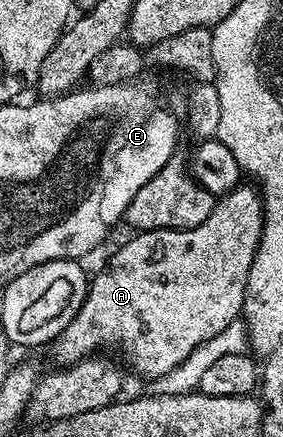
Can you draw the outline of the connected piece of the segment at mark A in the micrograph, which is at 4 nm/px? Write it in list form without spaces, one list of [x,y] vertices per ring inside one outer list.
[[[242,184],[235,187],[231,193],[220,195],[213,203],[211,216],[207,216],[207,220],[203,220],[203,224],[192,226],[189,230],[142,230],[134,233],[132,235],[134,238],[127,239],[110,256],[109,263],[97,275],[92,275],[89,290],[85,294],[85,299],[79,308],[79,312],[75,312],[71,324],[67,324],[67,328],[63,328],[61,335],[52,343],[53,358],[57,361],[57,364],[67,367],[73,362],[96,355],[98,352],[109,352],[105,350],[109,350],[114,346],[133,365],[135,373],[142,374],[143,377],[150,378],[150,380],[156,380],[181,364],[195,347],[201,345],[202,342],[211,340],[219,332],[223,332],[223,328],[227,328],[232,322],[238,321],[242,317],[241,309],[245,303],[245,289],[247,288],[247,276],[251,268],[251,260],[261,244],[261,229],[265,223],[261,195],[252,185],[250,186]]]

